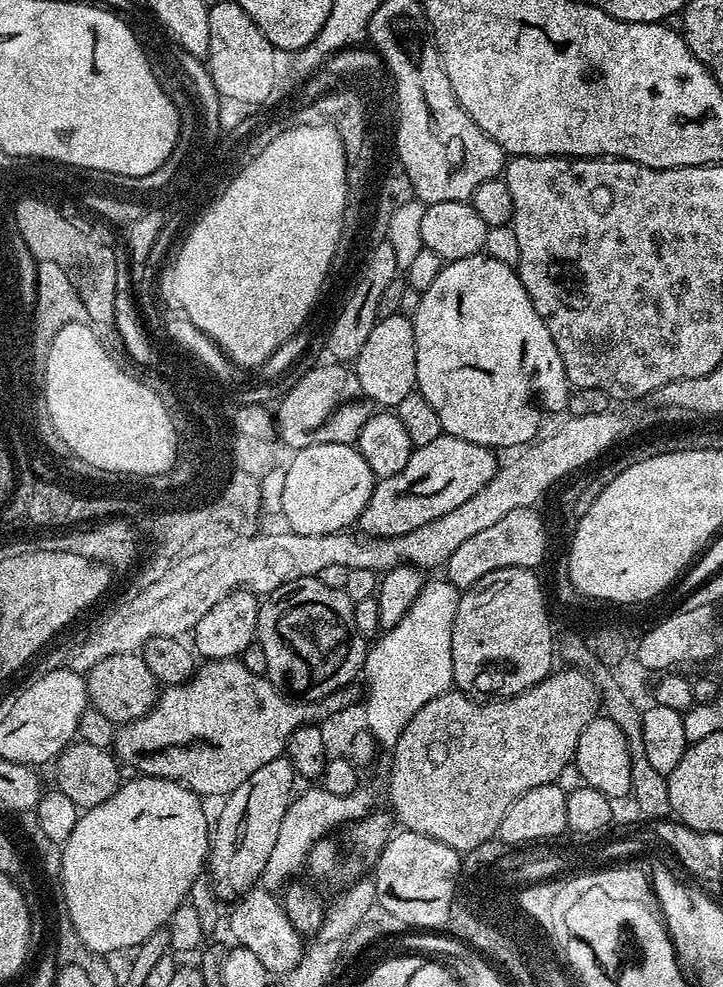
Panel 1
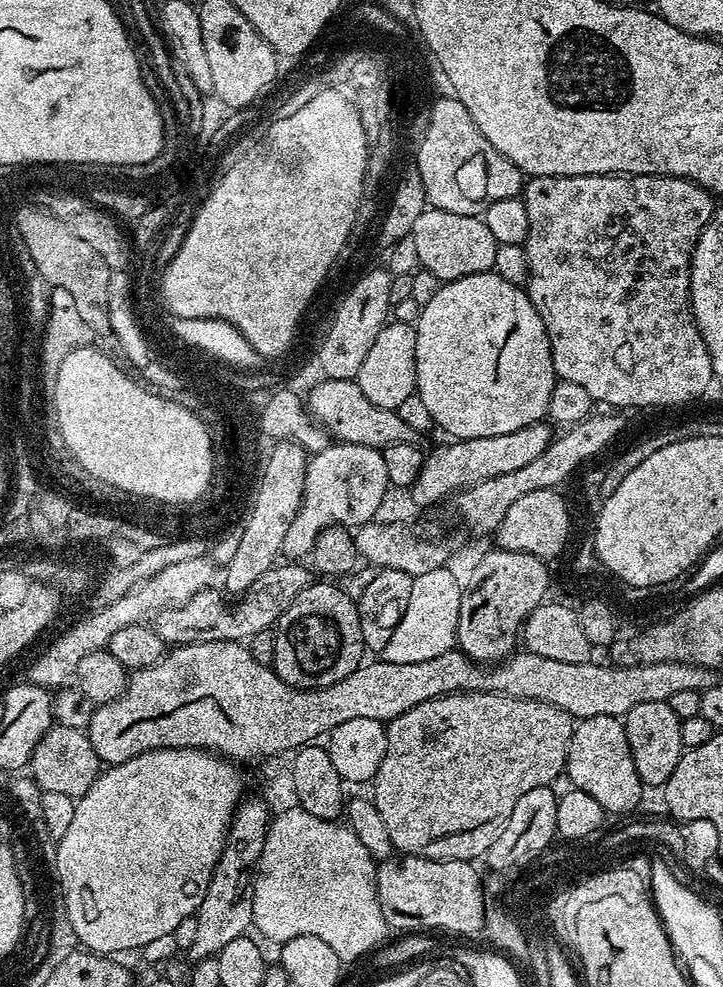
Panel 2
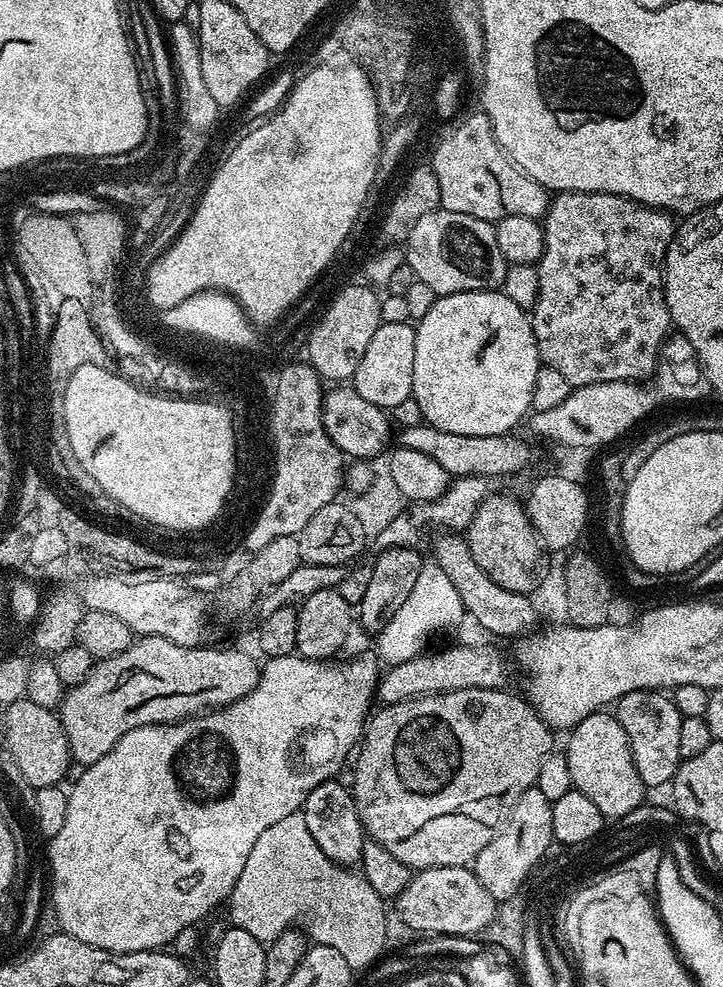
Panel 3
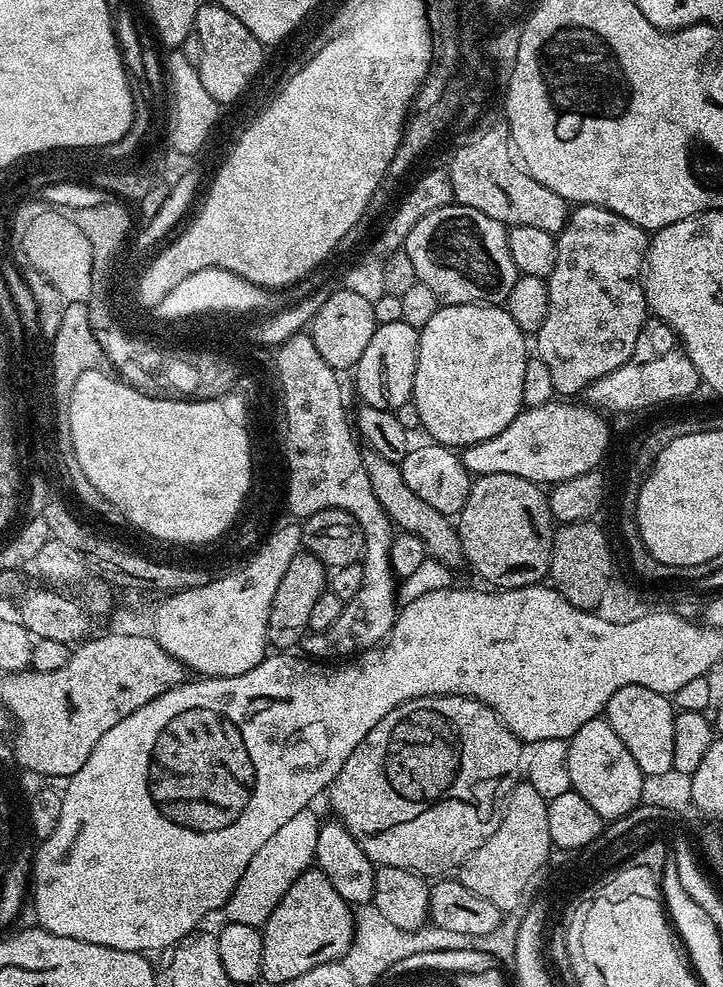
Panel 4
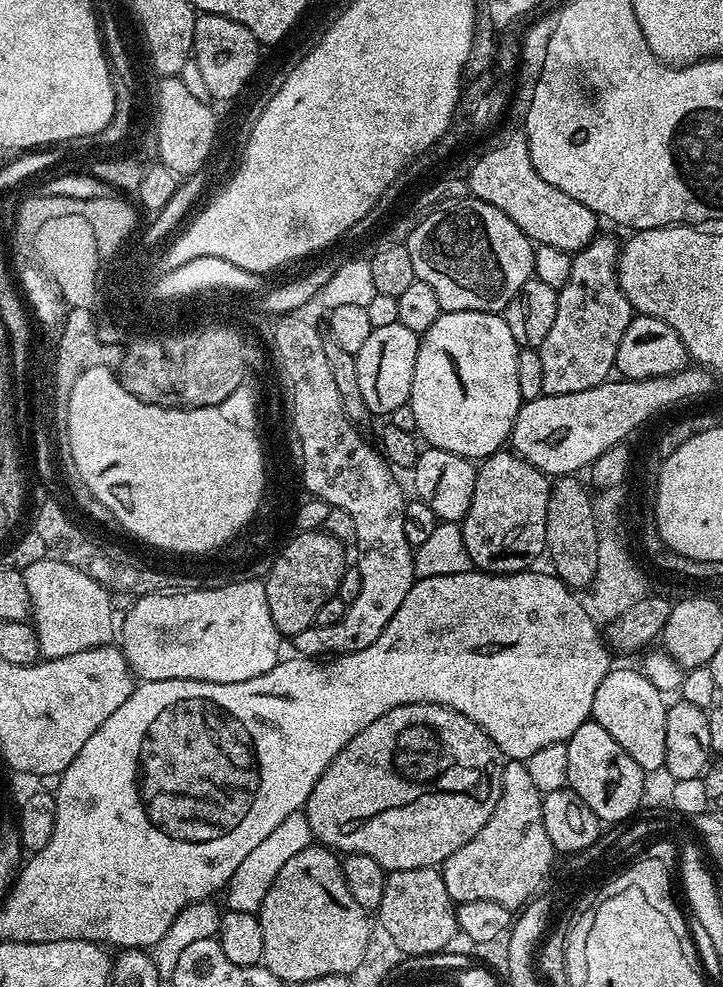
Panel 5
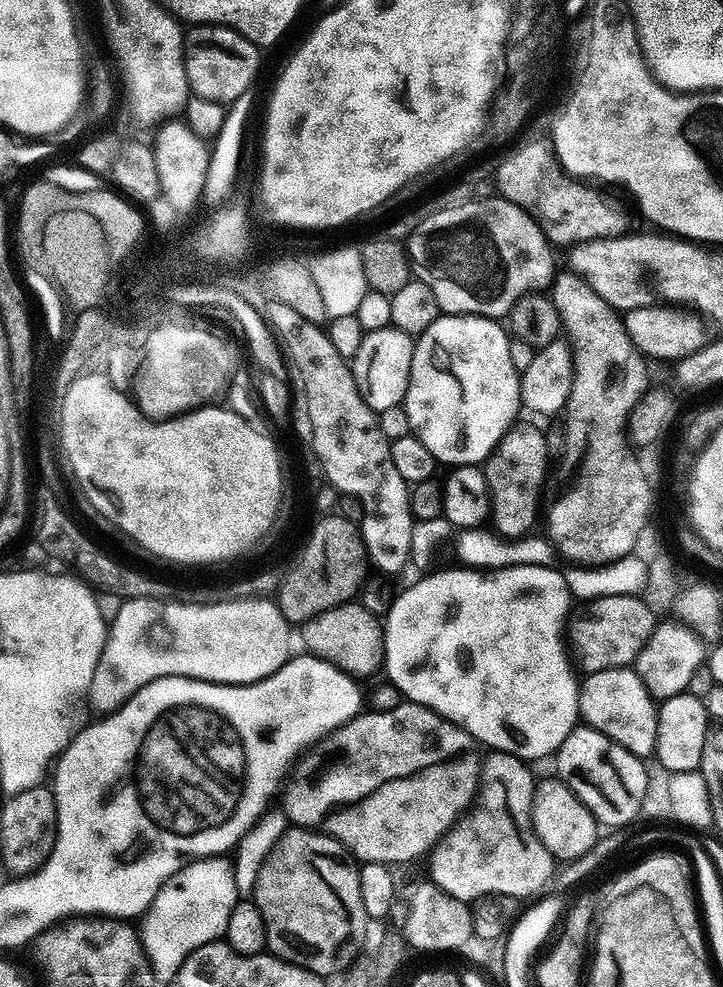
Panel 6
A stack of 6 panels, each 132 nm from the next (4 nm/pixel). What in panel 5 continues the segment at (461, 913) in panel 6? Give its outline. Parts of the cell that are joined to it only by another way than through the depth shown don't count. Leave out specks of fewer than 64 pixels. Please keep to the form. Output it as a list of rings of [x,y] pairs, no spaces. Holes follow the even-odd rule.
[[[437,867],[415,868],[388,872],[386,878],[386,889],[377,908],[376,918],[378,924],[391,935],[394,944],[407,957],[426,956],[445,951],[450,940],[459,932],[460,925],[457,922],[457,907],[446,890],[443,873]]]

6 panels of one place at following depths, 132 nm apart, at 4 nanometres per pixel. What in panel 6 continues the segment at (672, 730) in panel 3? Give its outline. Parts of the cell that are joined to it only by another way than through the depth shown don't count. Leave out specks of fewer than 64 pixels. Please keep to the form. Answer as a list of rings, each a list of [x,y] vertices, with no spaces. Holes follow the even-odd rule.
[[[631,667],[589,672],[580,680],[580,720],[635,756],[648,758],[656,751],[657,707],[657,701],[652,699],[642,678]]]

